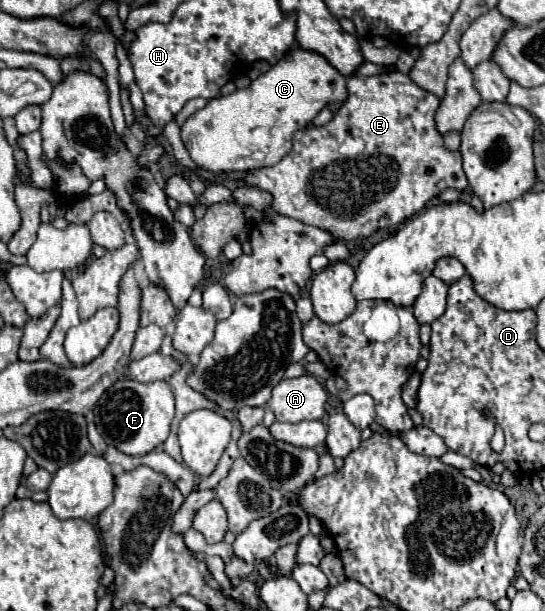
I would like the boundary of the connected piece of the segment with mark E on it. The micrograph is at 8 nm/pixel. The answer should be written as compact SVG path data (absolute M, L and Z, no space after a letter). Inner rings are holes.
M392 71L392 73L382 73L382 75L372 75L372 77L358 77L358 75L352 75L352 77L348 77L348 83L346 83L346 89L348 89L348 97L346 97L346 101L344 101L344 103L342 103L342 107L340 107L340 111L338 111L338 113L336 113L336 115L334 115L334 117L332 117L332 121L328 121L328 123L326 123L326 125L322 125L322 127L304 127L304 129L300 129L300 131L296 131L296 133L294 133L294 137L292 137L292 151L290 151L290 153L288 153L288 155L284 155L284 159L282 159L282 161L280 161L280 163L276 163L276 165L272 165L272 167L262 167L262 169L254 169L254 171L248 171L248 173L244 173L244 179L242 179L242 181L244 181L244 183L246 183L246 185L250 185L250 187L258 187L258 189L262 189L262 191L268 191L268 193L270 193L270 195L272 195L272 207L270 207L270 211L274 211L274 213L278 213L278 215L284 215L284 217L290 217L290 219L296 219L296 221L302 221L302 223L306 223L306 225L312 225L312 227L318 227L318 229L324 229L324 231L328 231L328 233L330 233L330 235L332 235L332 237L336 237L336 239L342 239L342 241L354 241L354 239L360 239L360 237L370 237L370 235L372 235L372 233L376 233L376 231L378 231L378 229L380 229L380 227L396 227L396 225L398 225L398 223L402 223L402 221L406 221L406 219L410 219L410 217L412 217L412 215L414 215L414 213L418 213L418 211L422 211L422 209L424 209L424 207L426 207L426 203L430 203L430 199L434 199L434 197L438 197L438 195L440 195L440 193L442 193L442 191L444 191L444 189L448 189L448 187L454 187L454 189L466 189L466 187L468 187L468 179L466 179L466 173L464 173L464 169L462 169L462 155L460 155L460 151L450 151L450 149L446 149L446 147L444 147L444 135L442 135L442 133L440 133L440 131L438 131L438 129L436 129L436 119L434 119L434 115L436 115L436 111L438 111L438 107L440 107L440 99L438 99L438 97L434 97L434 95L432 95L432 93L426 93L426 91L424 91L424 89L420 89L420 87L418 87L418 85L416 85L416 83L414 83L414 81L412 81L412 79L410 79L410 77L408 77L408 75L406 75L406 73L400 73L400 71ZM346 141L348 141L348 143L352 143L352 149L348 149L348 153L344 153L344 151L346 151L346 149L342 149L342 147L346 147L346 145L344 145L344 143L346 143Z

